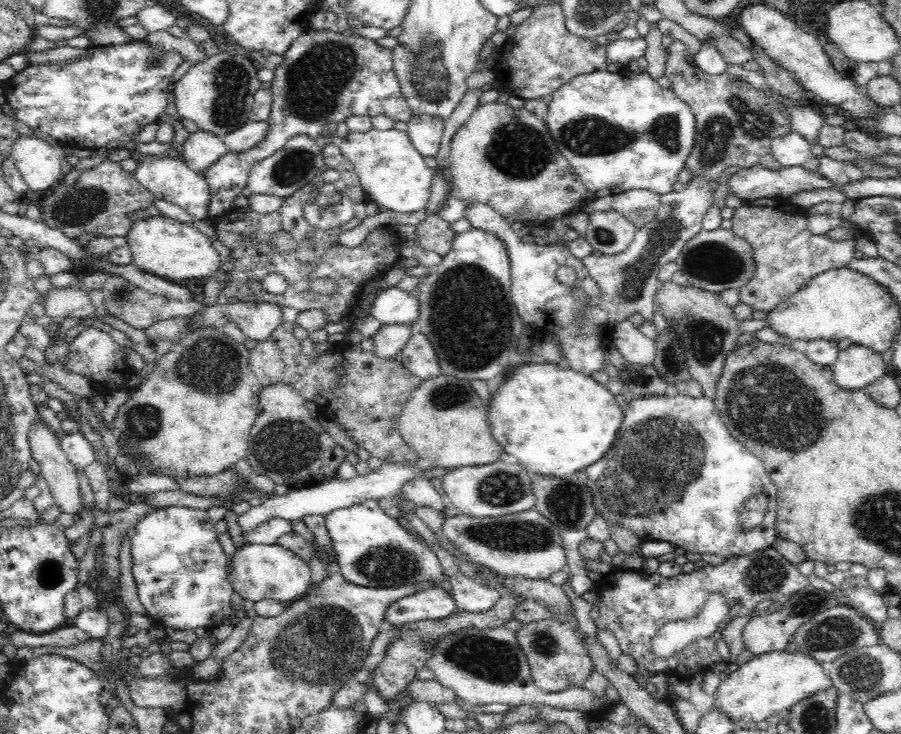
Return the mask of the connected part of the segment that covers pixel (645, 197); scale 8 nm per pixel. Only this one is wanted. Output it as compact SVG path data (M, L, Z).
M628 190L613 195L611 208L626 217L636 229L652 223L661 205L660 194L648 190Z

